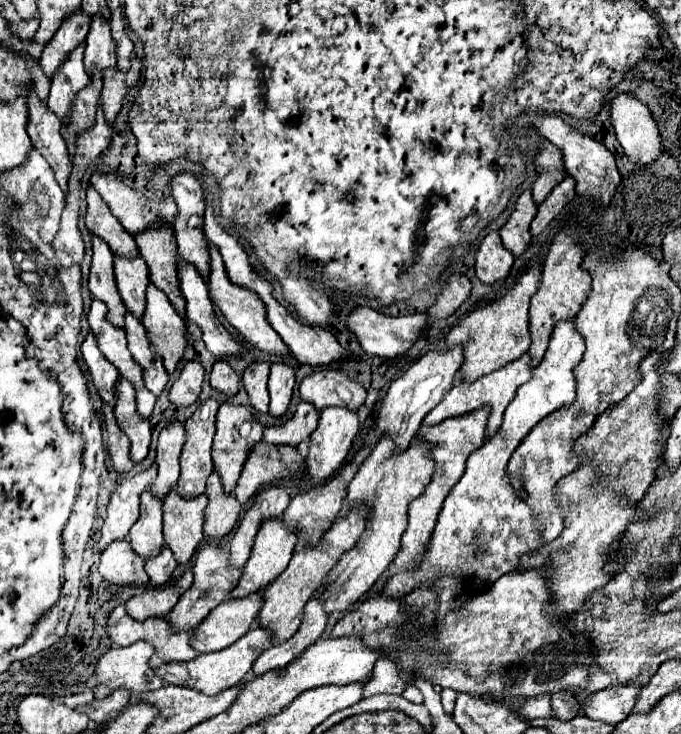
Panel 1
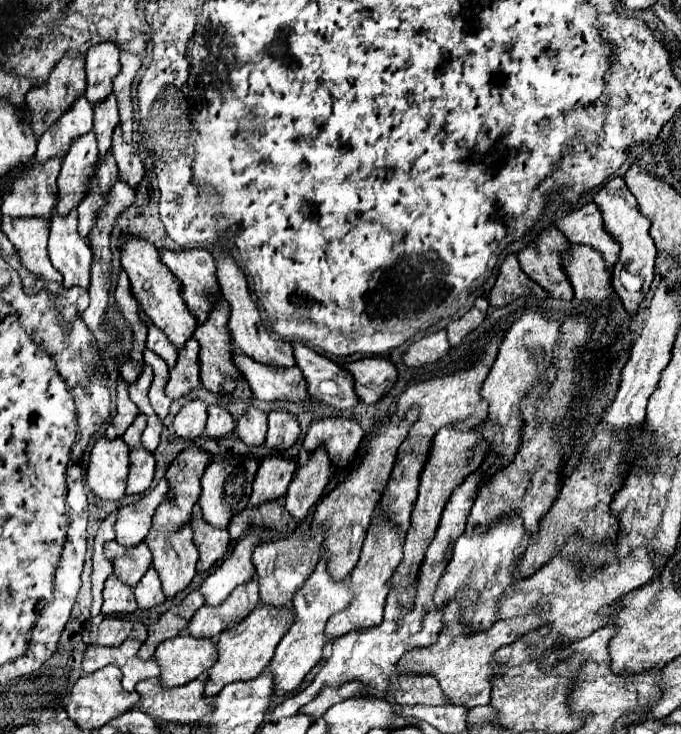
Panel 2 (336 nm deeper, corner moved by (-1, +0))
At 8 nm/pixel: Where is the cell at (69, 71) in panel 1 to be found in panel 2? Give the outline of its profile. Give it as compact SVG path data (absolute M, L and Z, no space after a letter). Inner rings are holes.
M94 131L84 133L72 141L58 175L60 213L68 213L76 205L80 205L80 197L84 197L84 181L88 181L88 169L92 169L92 161L96 161L96 157L98 143Z

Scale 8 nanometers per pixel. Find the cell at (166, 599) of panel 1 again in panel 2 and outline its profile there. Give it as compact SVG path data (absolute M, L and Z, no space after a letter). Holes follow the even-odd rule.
M104 617L100 625L90 625L90 629L84 631L82 635L84 643L94 643L94 645L120 645L128 637L144 641L148 637L146 625L144 623L132 625L118 617Z

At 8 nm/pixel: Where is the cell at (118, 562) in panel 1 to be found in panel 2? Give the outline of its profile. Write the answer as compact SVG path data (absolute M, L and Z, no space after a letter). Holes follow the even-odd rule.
M108 577L104 583L102 591L104 603L102 603L102 613L112 615L112 613L130 613L136 609L134 601L134 589L122 583L118 577Z

